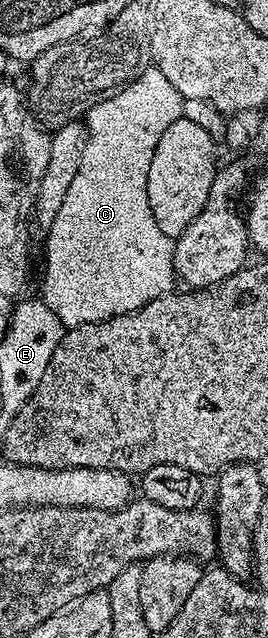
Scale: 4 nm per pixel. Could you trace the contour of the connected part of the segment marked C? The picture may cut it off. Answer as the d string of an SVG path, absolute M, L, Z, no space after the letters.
M151 66L124 90L86 113L87 138L82 161L56 218L48 225L46 269L42 272L40 293L42 303L48 305L67 329L135 312L140 306L173 291L176 282L174 244L156 226L156 218L152 218L152 206L148 202L148 166L156 150L157 136L180 119L182 107L184 101L176 86L172 86L158 68Z

